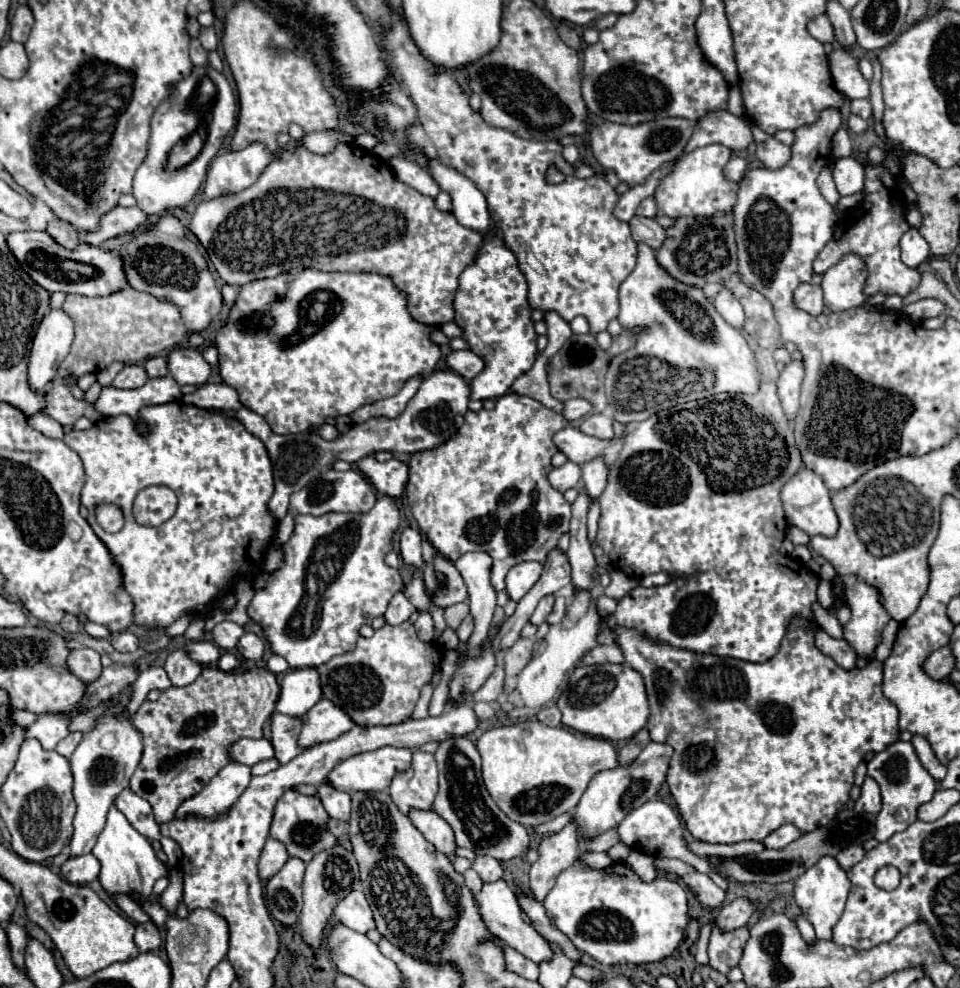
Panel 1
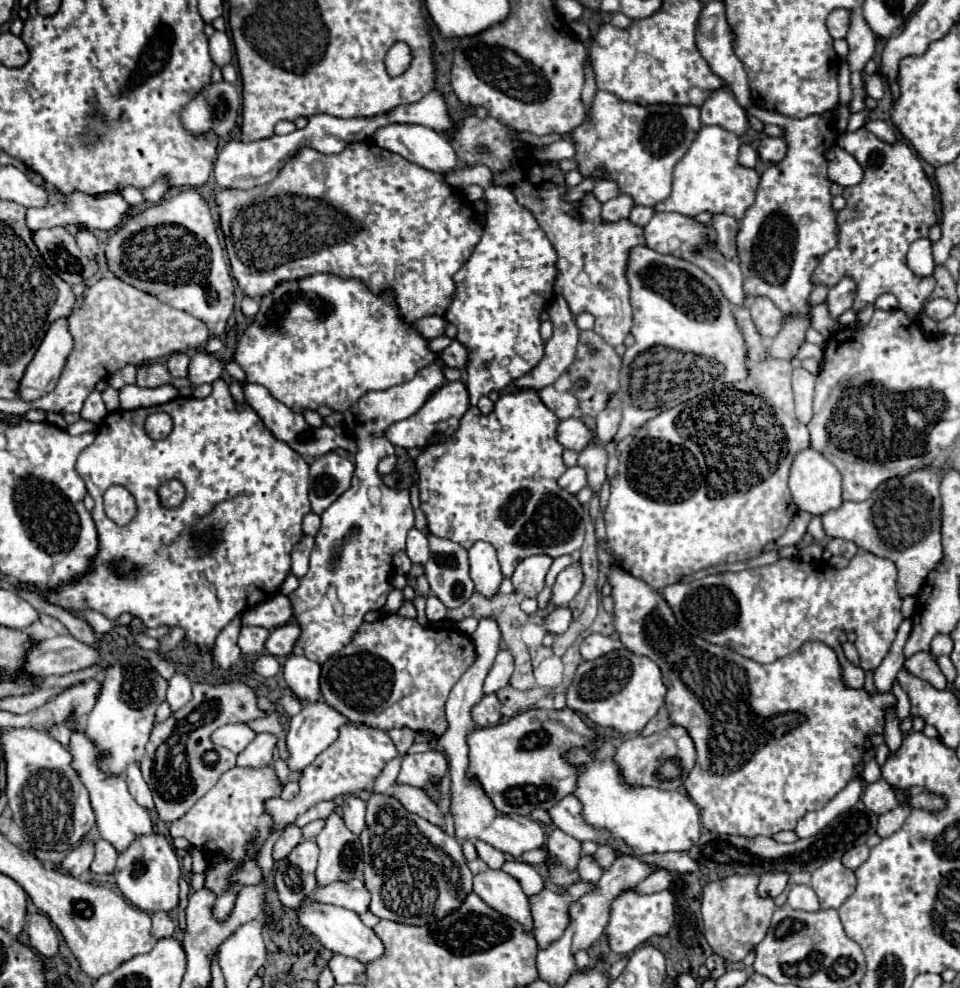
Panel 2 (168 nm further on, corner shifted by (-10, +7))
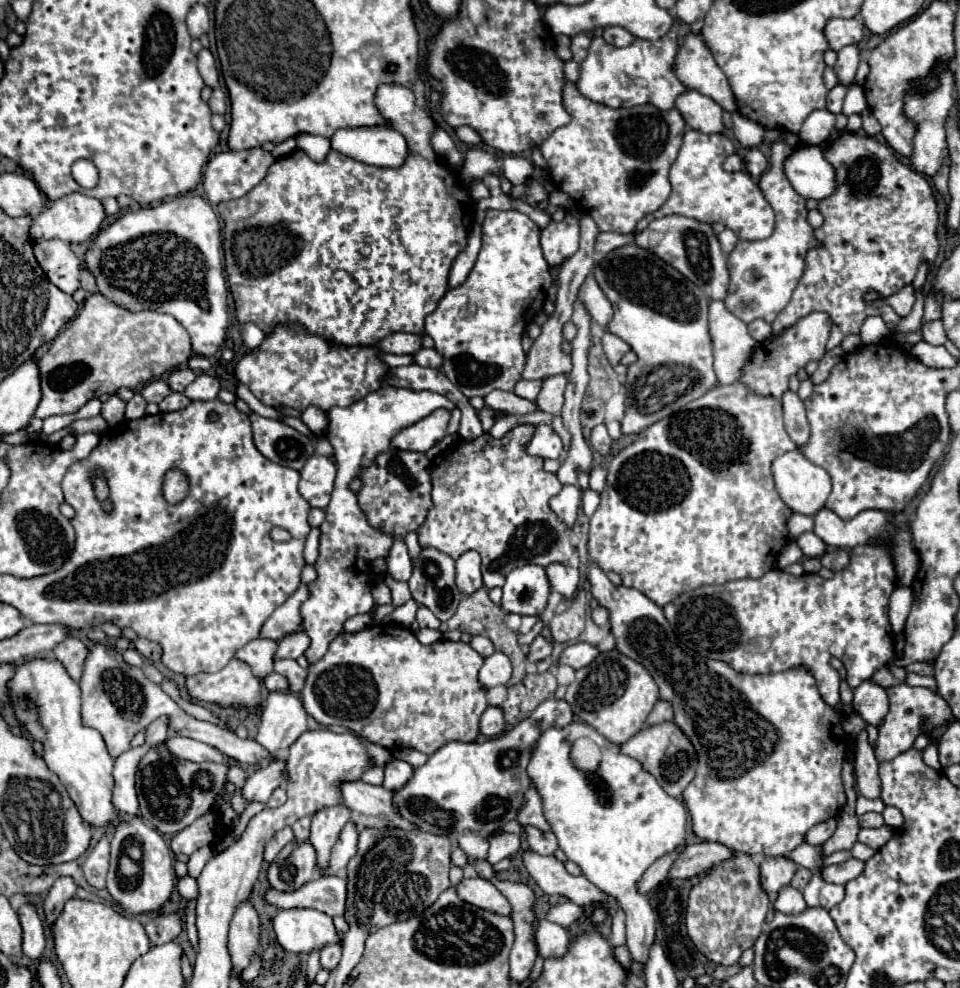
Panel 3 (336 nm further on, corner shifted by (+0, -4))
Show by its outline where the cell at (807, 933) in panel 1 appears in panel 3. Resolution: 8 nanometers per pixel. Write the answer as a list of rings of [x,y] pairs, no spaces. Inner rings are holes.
[[[782,888],[778,894],[776,894],[776,900],[774,900],[774,910],[776,912],[782,912],[782,914],[800,914],[804,912],[808,906],[802,898],[802,892],[796,890],[796,888]]]

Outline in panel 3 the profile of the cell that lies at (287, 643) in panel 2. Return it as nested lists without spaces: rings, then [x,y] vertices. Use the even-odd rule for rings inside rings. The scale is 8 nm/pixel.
[[[298,630],[298,632],[292,632],[288,636],[284,636],[280,642],[278,642],[278,650],[274,654],[274,660],[282,660],[282,658],[298,658],[304,654],[304,650],[308,648],[310,640],[308,636]]]

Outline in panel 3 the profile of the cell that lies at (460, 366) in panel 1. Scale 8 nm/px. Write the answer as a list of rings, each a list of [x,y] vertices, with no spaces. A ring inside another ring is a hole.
[[[422,348],[422,350],[418,350],[418,352],[414,354],[414,362],[420,364],[420,366],[428,366],[428,368],[440,368],[442,362],[444,362],[444,358],[442,358],[442,354],[438,354],[436,350],[426,350],[426,348]]]

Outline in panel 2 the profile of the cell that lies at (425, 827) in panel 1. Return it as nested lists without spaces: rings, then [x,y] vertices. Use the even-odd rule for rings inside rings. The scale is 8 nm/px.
[[[394,783],[392,785],[392,793],[390,793],[394,799],[400,801],[400,805],[414,813],[414,815],[420,815],[422,819],[434,823],[434,825],[440,825],[442,821],[442,813],[438,809],[438,805],[426,795],[424,789],[418,789],[418,787],[412,787],[412,785],[402,785],[402,783]]]

